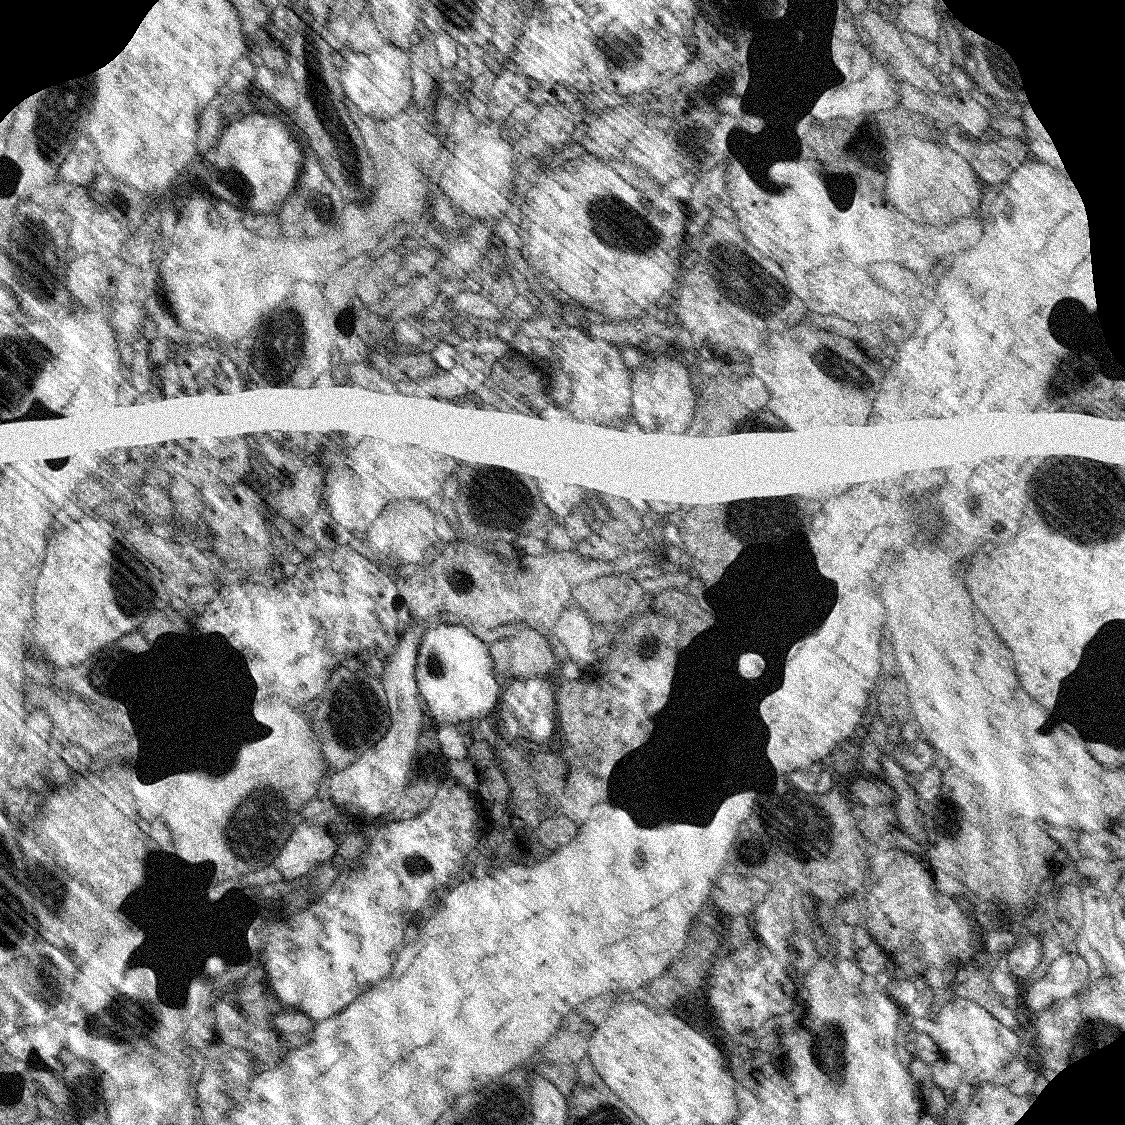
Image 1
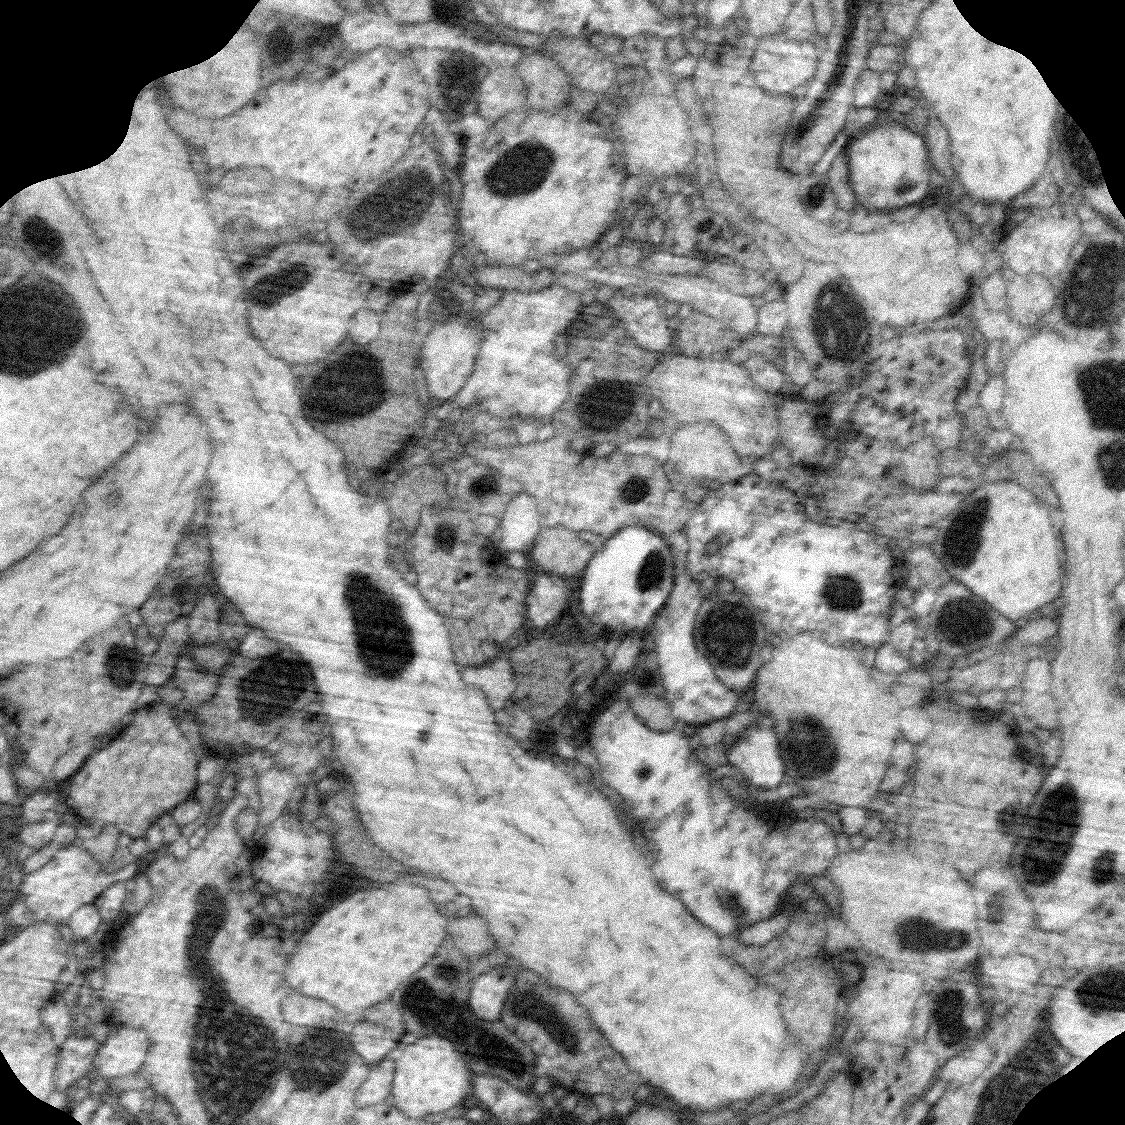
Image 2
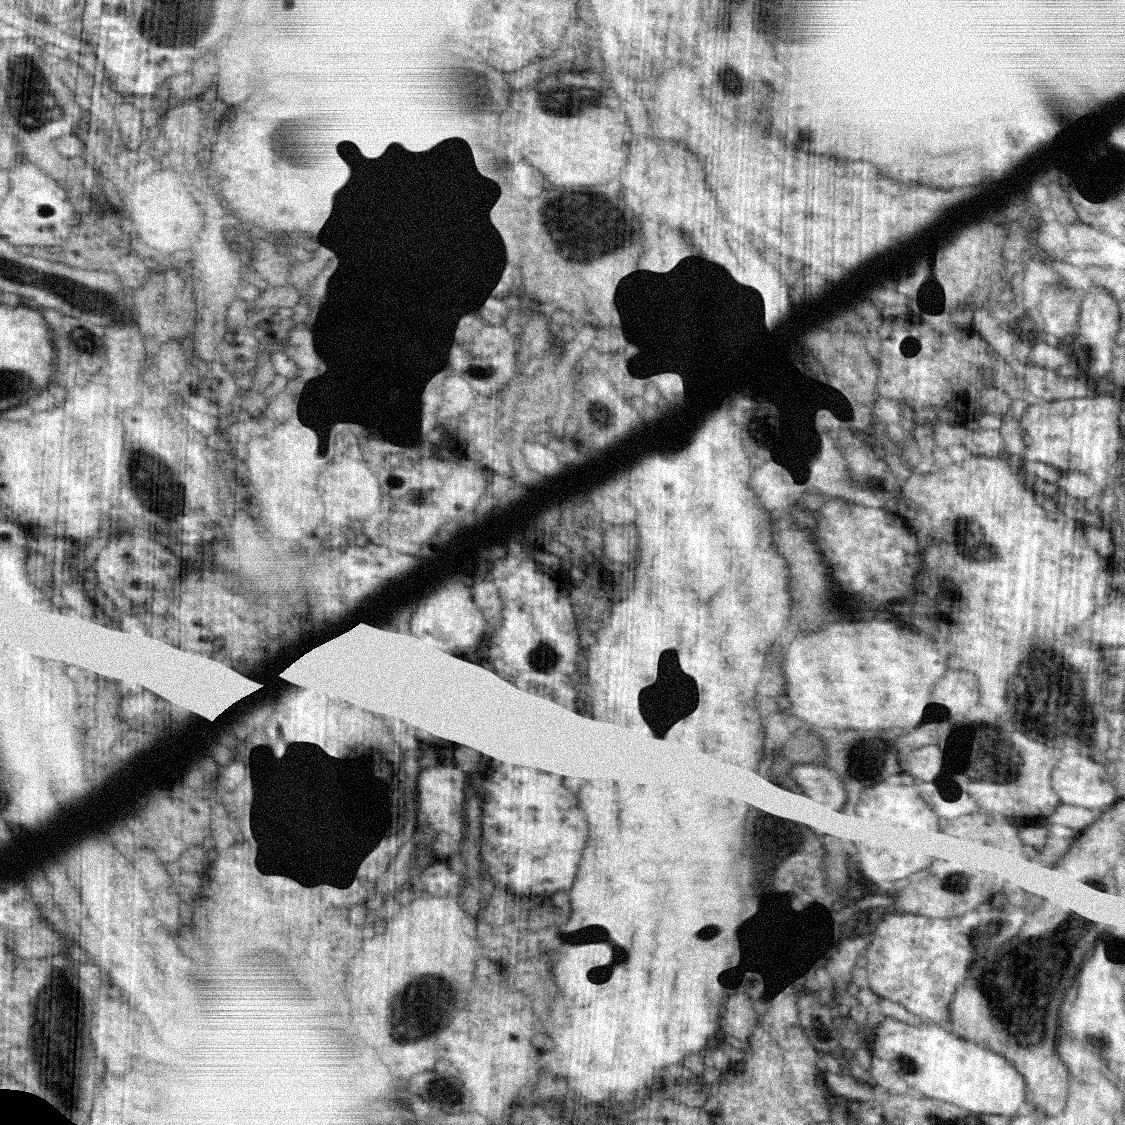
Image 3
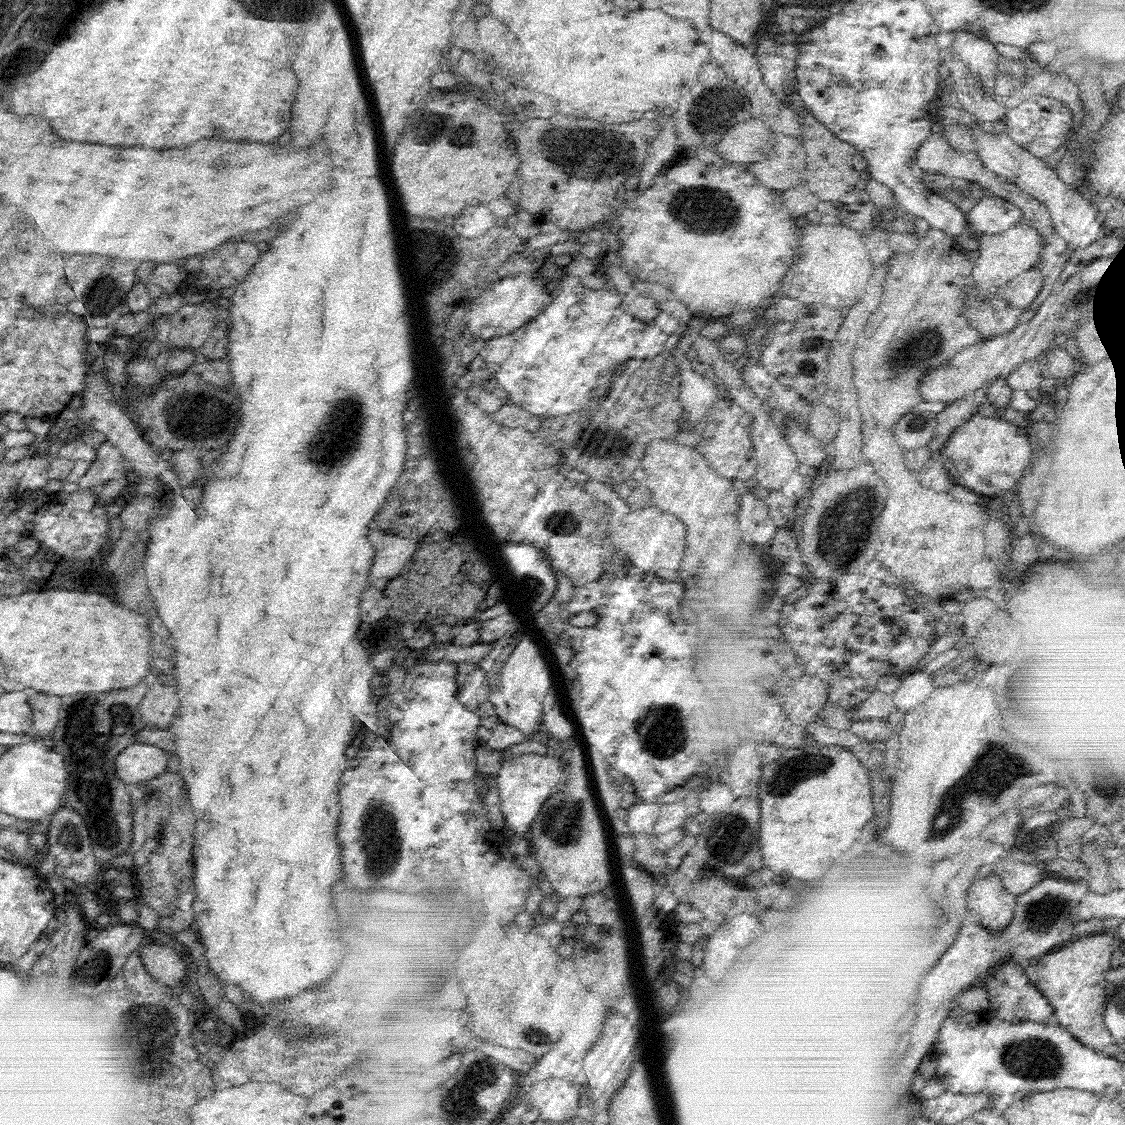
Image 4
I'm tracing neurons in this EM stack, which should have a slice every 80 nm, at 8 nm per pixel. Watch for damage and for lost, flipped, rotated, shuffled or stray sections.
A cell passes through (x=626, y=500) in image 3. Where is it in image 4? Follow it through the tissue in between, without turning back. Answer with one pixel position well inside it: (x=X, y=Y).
(x=392, y=555)

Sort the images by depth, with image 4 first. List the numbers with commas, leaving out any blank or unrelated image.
4, 2, 1, 3

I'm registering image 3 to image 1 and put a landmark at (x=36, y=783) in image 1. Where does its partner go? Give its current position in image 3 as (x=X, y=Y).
(x=184, y=906)

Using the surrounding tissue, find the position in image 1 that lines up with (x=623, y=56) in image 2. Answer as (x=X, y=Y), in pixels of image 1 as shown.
(x=530, y=101)

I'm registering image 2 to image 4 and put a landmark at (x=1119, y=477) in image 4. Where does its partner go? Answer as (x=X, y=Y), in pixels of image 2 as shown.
(x=1002, y=100)

